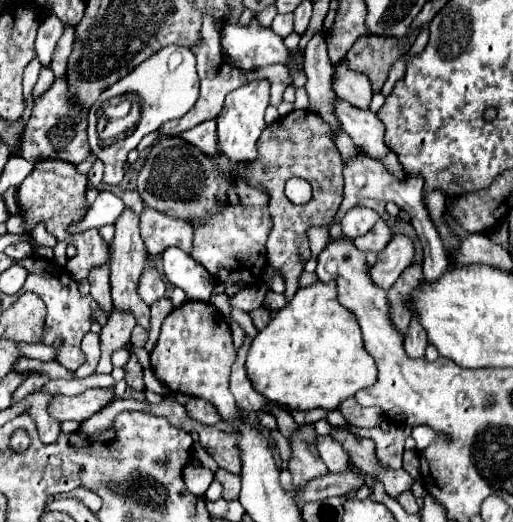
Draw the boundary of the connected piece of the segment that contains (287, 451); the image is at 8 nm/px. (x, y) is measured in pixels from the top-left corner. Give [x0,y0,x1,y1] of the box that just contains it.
[271,430,291,462]

